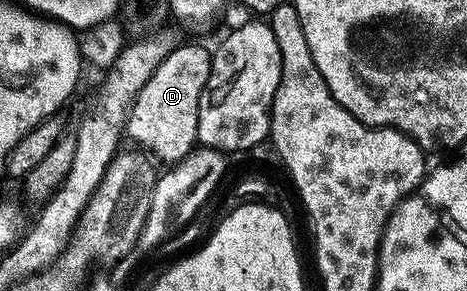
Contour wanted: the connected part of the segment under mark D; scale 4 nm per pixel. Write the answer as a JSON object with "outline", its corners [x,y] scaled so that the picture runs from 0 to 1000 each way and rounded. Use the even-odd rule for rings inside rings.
{"outline":[[[377,155],[362,179],[362,192],[353,192],[353,206],[345,206],[336,247],[328,247],[328,261],[319,261],[310,302],[302,302],[293,344],[281,361],[268,436],[270,471],[274,478],[281,471],[298,498],[291,505],[304,509],[317,533],[330,536],[334,546],[340,540],[349,564],[385,557],[407,515],[420,512],[426,347],[448,275],[452,192],[454,175],[441,172],[435,158]]]}

